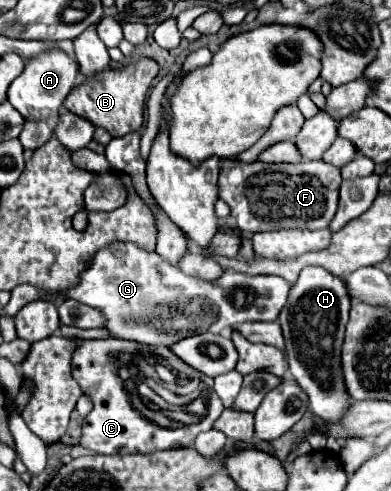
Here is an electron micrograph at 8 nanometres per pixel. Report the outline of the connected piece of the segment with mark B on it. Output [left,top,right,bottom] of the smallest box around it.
[64,58,158,138]

